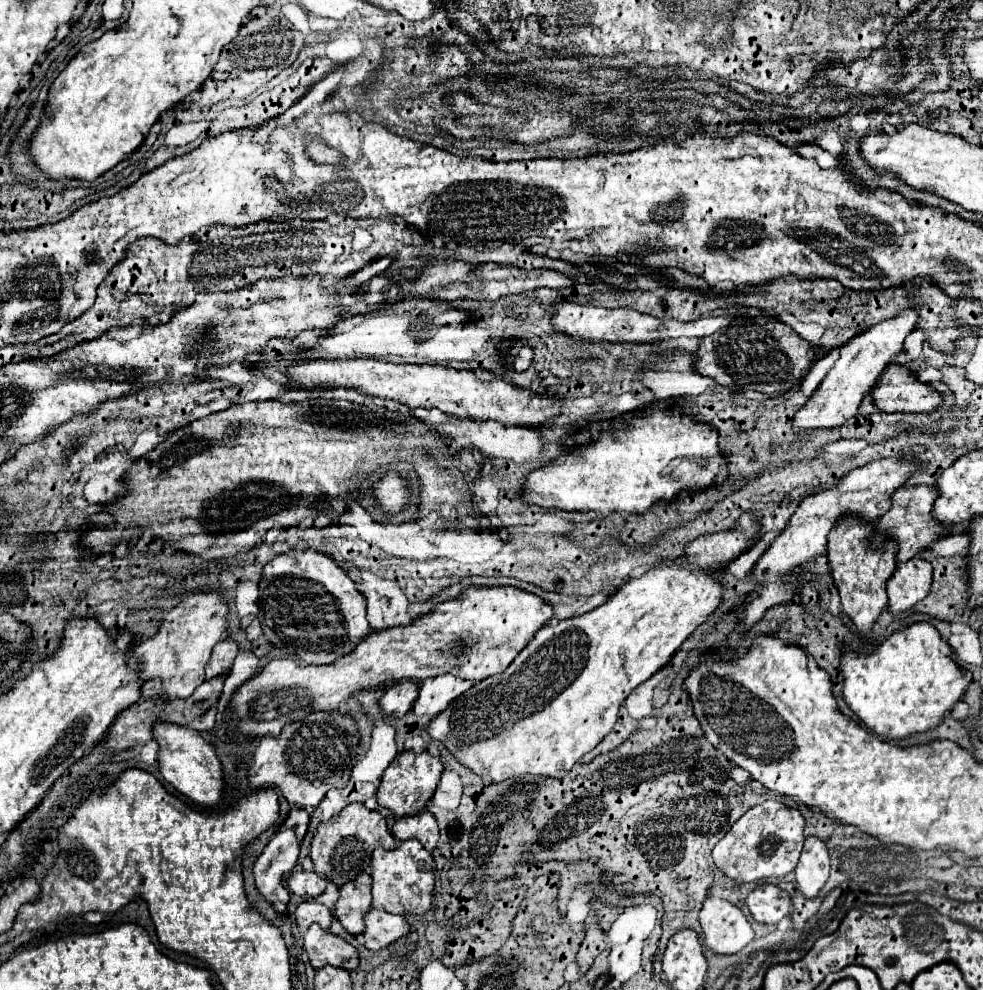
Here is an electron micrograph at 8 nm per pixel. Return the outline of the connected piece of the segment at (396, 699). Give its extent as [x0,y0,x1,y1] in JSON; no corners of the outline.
[380,680,418,718]

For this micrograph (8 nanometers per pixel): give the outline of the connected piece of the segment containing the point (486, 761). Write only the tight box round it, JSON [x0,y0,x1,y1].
[428,514,758,784]

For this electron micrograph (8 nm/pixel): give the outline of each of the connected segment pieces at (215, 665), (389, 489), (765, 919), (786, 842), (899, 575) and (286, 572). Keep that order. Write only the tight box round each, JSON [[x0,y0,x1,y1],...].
[[205,638,239,680],[374,470,410,514],[746,884,790,924],[712,802,804,882],[888,560,932,614],[260,550,370,664]]

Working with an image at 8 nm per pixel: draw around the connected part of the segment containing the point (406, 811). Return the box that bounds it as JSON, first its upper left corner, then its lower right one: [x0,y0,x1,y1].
[378,750,444,818]

